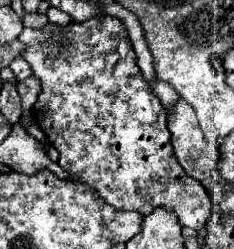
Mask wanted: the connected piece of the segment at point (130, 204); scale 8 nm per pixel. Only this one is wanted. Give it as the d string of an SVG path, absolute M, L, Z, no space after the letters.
M93 16L85 22L71 22L67 26L45 24L39 30L23 28L19 42L25 44L23 58L41 82L41 92L33 106L33 116L51 144L59 150L59 166L97 190L97 194L115 210L135 210L141 216L155 208L175 212L181 228L203 230L213 218L213 204L207 190L185 174L173 156L171 132L167 130L167 114L151 88L141 78L135 62L135 52L129 46L127 56L119 54L121 36L127 36L125 26L113 16Z

